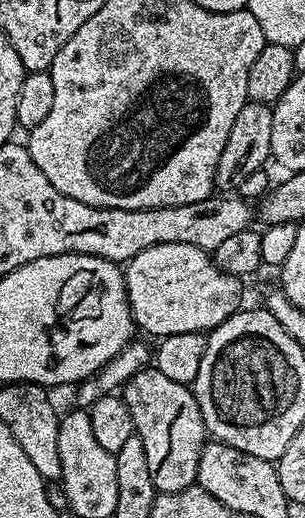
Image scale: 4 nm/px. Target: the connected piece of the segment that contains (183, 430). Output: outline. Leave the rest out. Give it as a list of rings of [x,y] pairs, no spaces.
[[[151,365],[133,375],[120,394],[128,405],[128,413],[132,413],[135,432],[144,441],[155,492],[180,493],[195,486],[200,453],[208,442],[208,432],[193,390],[185,383],[164,377],[164,373]]]

